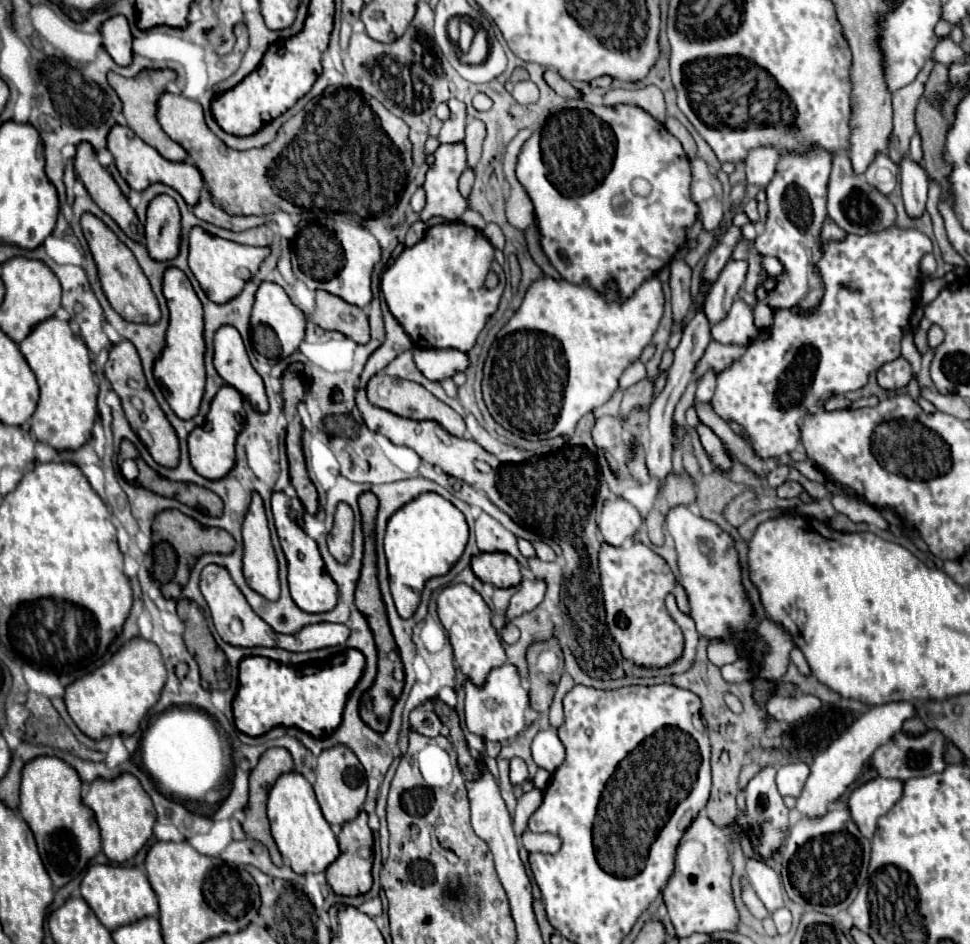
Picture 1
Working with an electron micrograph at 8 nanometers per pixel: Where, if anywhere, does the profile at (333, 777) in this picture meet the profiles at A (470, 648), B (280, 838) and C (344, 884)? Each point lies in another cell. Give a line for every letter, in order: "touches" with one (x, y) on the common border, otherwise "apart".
A: apart
B: touches (318, 804)
C: touches (353, 818)

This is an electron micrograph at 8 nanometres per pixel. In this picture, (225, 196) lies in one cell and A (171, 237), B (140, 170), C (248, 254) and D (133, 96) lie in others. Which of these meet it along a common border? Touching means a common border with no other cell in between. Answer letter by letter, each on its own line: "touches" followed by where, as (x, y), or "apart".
A: apart
B: touches (199, 171)
C: apart
D: touches (166, 133)

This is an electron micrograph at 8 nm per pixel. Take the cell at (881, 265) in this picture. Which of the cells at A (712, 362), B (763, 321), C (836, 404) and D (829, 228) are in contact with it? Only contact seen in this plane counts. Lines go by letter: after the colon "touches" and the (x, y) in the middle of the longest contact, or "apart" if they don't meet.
A: touches (733, 362)
B: touches (770, 325)
C: touches (830, 398)
D: touches (834, 240)

